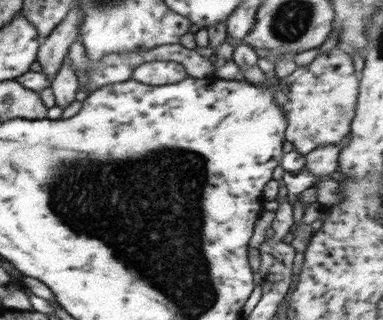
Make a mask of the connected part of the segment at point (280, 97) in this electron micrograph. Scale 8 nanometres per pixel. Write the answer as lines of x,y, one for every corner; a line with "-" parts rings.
337,47
320,53
309,65
297,66
289,76
279,79
274,86
273,99
288,121
286,140
304,156
320,145
339,145
350,133
359,86
352,55

